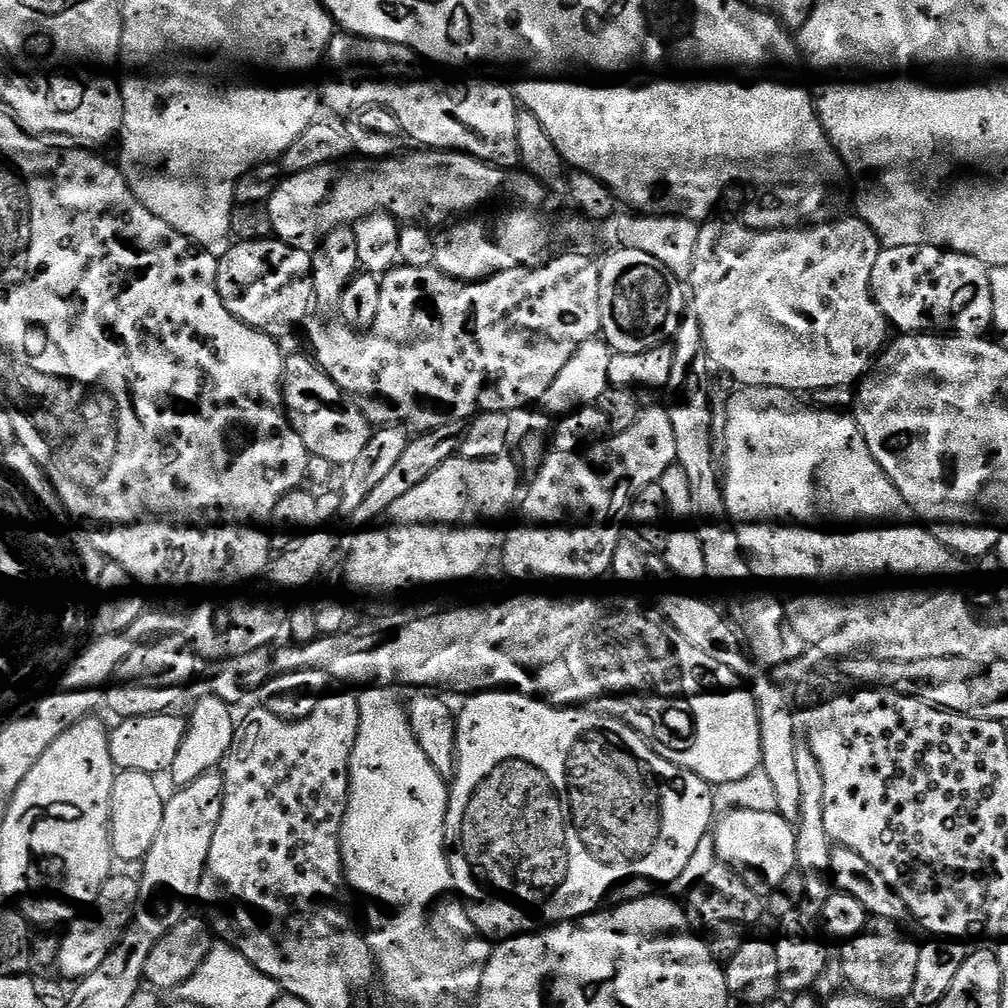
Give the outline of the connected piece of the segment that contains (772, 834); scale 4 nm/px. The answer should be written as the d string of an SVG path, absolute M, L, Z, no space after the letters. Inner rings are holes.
M746 809L731 810L717 819L712 835L717 859L739 873L743 881L762 898L773 892L778 883L786 878L787 874L795 871L797 856L795 827L791 821L782 818L778 812L755 812Z

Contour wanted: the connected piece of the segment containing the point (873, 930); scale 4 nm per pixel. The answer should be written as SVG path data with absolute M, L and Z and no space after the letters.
M869 919L864 931L859 932L843 945L840 952L840 968L844 971L844 980L849 984L853 993L868 996L872 1000L880 1000L885 1006L892 1006L895 1000L907 1001L914 990L914 977L918 971L918 954L920 944L912 941L903 932L901 925L895 920Z

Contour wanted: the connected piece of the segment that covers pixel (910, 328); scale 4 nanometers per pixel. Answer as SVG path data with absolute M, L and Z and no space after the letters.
M934 246L881 247L870 274L870 290L897 333L987 337L992 331L989 268L973 256Z

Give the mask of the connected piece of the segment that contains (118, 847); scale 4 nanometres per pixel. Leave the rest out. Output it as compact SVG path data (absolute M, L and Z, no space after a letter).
M138 770L117 771L114 786L110 794L110 814L108 815L108 833L112 843L112 855L117 861L143 861L144 855L154 846L154 838L162 826L165 797L160 796L156 785L157 777Z

